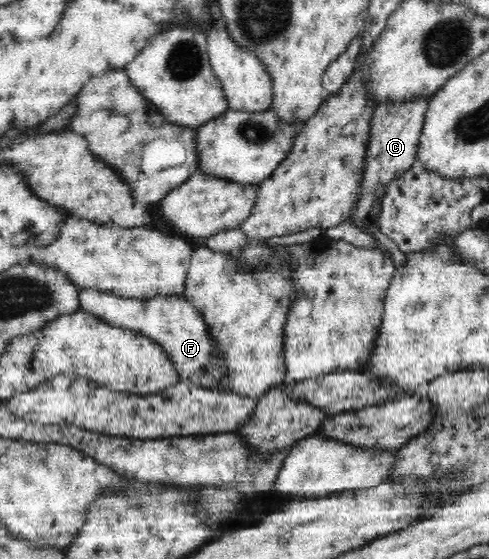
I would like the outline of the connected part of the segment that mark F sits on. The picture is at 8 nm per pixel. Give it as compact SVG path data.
M97 288L79 289L80 310L93 314L113 327L138 331L162 346L178 371L180 381L207 389L218 389L228 371L220 349L203 314L184 296L155 296L151 299L127 299Z

